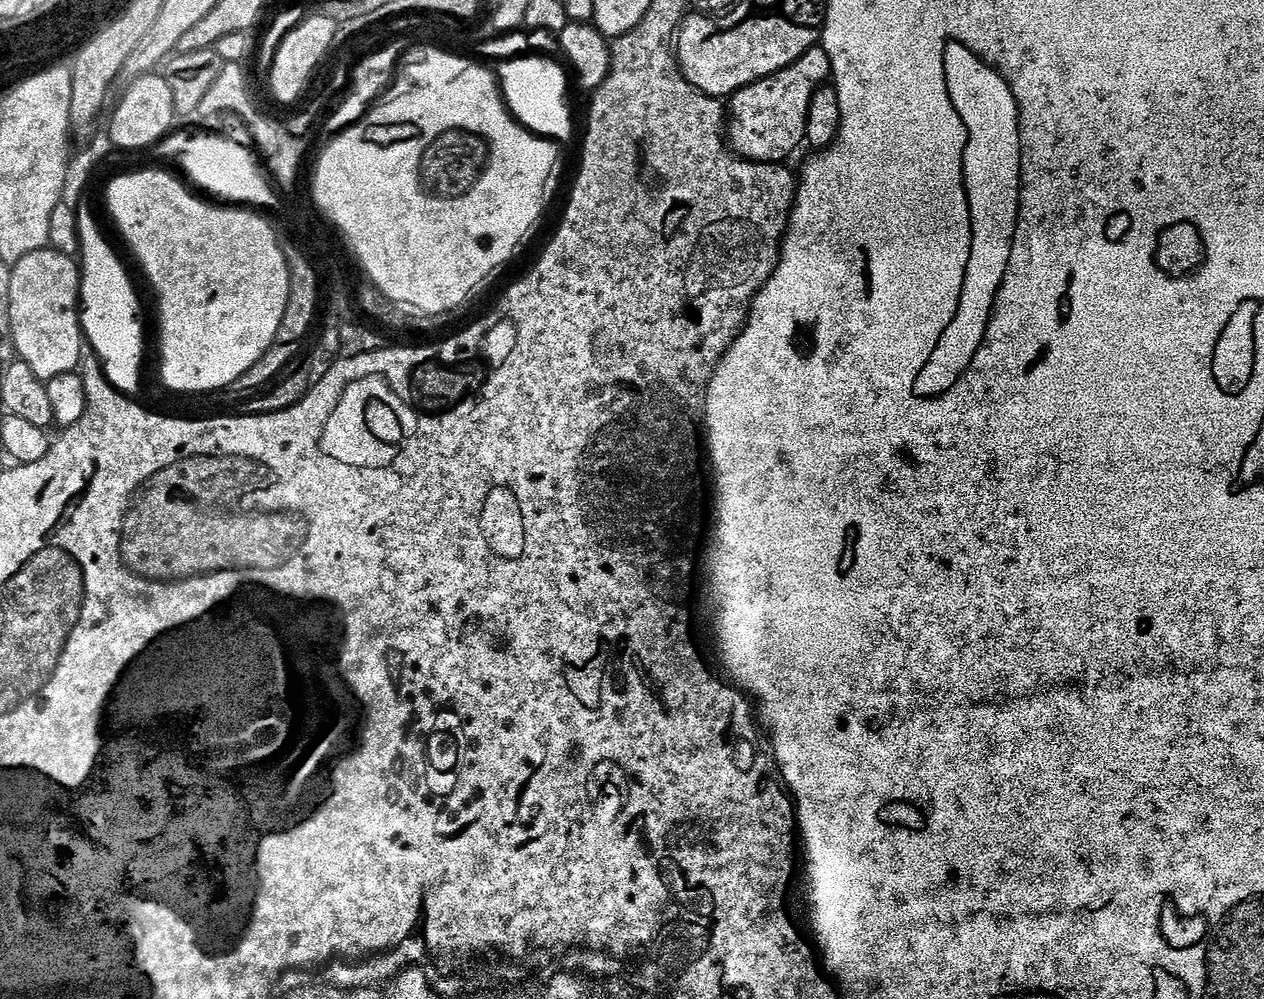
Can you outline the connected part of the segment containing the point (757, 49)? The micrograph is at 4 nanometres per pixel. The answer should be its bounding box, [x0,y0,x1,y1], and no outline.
[674,14,815,98]

